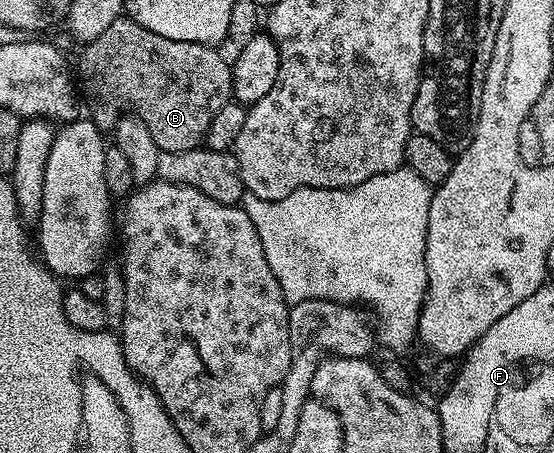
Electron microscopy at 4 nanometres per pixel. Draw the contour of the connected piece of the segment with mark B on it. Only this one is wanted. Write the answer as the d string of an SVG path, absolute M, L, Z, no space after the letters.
M128 16L116 18L107 32L84 43L82 50L81 59L75 62L75 78L80 93L89 101L91 121L102 132L109 132L122 114L132 112L147 124L161 151L198 149L211 120L215 120L215 112L233 98L233 68L223 60L220 49L155 36Z

